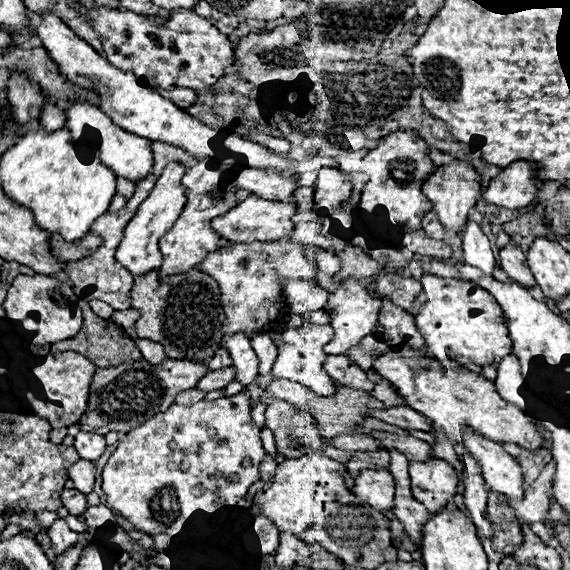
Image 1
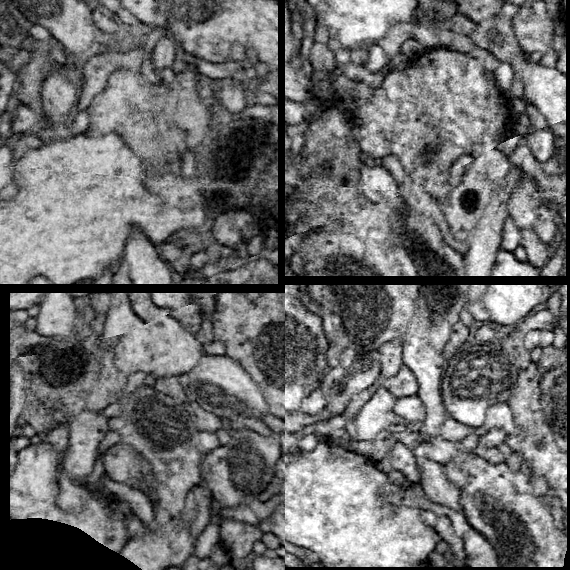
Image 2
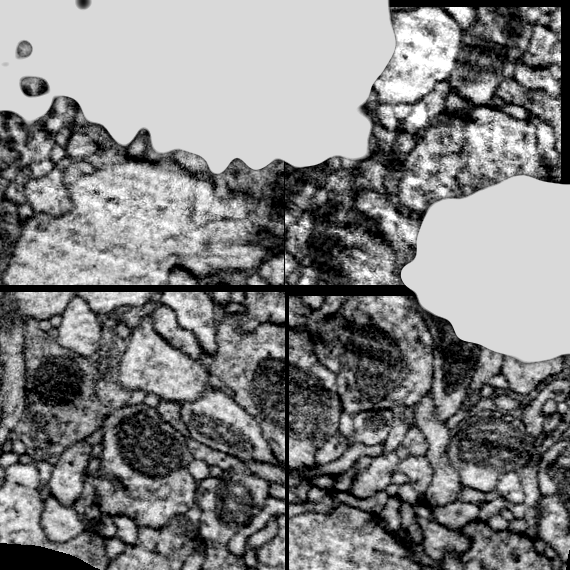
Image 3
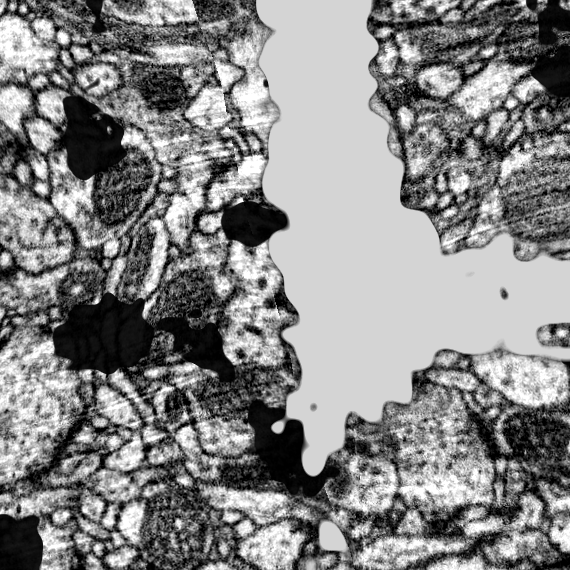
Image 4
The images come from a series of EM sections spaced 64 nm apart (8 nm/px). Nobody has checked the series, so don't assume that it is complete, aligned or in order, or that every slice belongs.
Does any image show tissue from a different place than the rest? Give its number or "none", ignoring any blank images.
1

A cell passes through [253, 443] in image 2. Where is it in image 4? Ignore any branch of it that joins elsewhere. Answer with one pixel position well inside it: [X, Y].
[79, 285]

